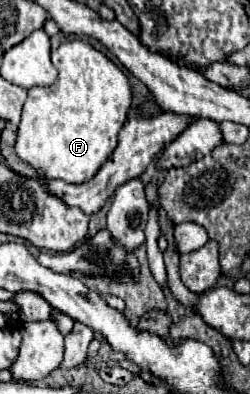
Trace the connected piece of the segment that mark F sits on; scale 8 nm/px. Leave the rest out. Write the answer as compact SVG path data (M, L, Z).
M82 39L64 41L52 51L52 63L58 69L58 81L28 91L16 151L22 161L42 169L48 179L84 183L96 175L118 145L116 137L132 103L130 83L120 67Z

